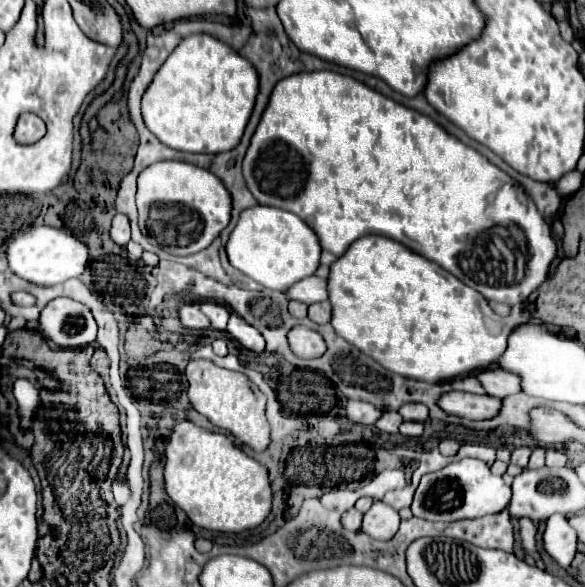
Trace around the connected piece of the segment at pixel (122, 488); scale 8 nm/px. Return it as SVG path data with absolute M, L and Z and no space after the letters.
M117 475L115 481L113 481L113 497L115 497L115 503L119 507L123 507L129 497L131 497L131 489L129 489L129 483L127 483L127 475Z

